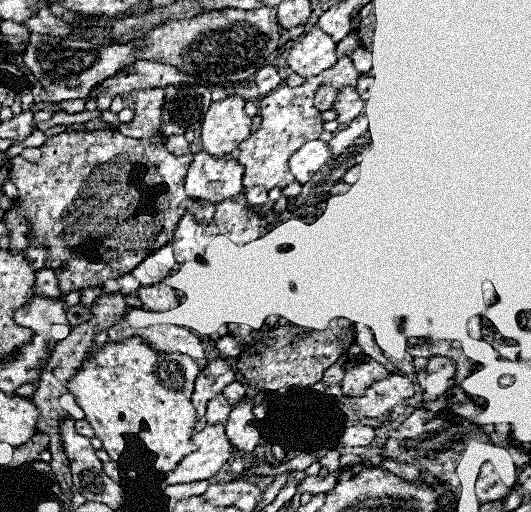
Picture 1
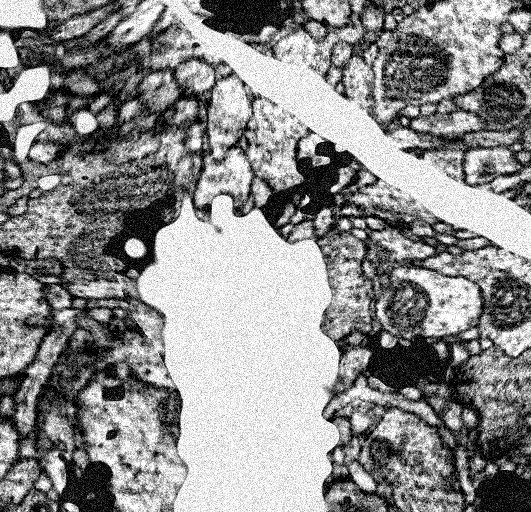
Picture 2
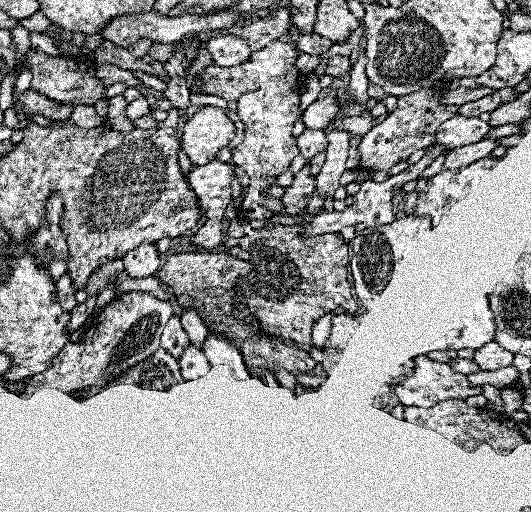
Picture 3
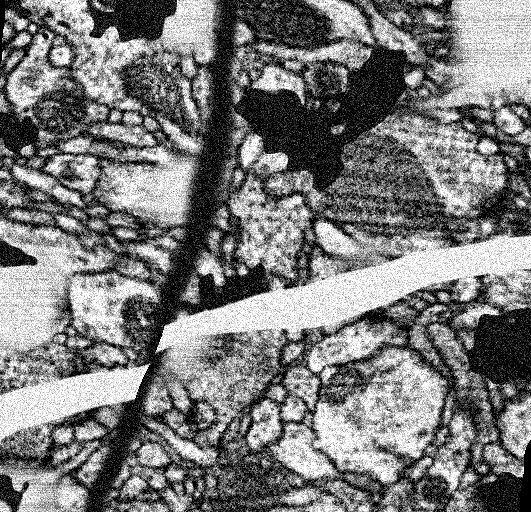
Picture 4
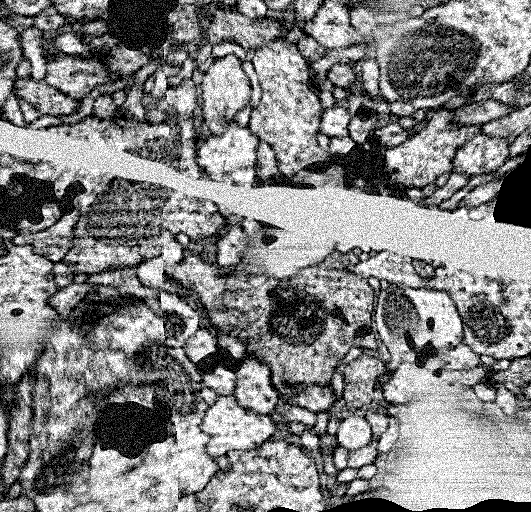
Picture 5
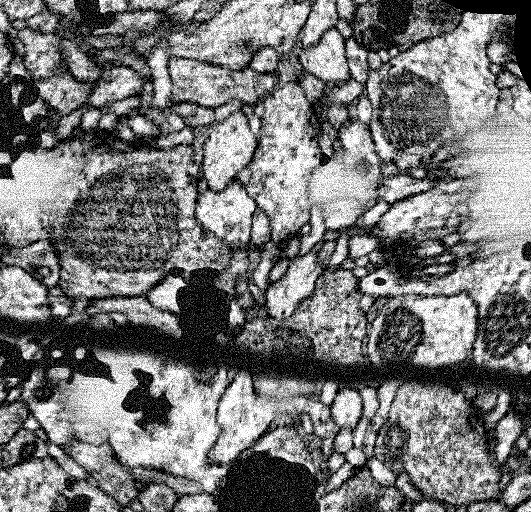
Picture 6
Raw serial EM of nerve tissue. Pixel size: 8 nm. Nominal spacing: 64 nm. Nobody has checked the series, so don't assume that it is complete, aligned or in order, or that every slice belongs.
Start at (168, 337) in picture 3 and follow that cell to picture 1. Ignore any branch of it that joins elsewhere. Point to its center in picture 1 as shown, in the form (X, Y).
(211, 381)

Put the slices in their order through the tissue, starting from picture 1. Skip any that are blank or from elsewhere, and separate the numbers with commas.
1, 4, 2, 6, 5, 3

